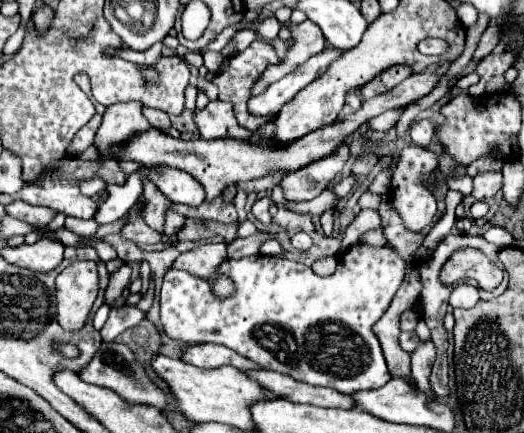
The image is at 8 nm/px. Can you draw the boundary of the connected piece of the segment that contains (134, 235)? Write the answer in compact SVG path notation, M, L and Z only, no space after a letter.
M141 196L141 198L139 198L135 204L133 204L133 208L127 212L127 222L125 222L125 226L121 228L119 236L121 236L123 240L135 242L137 246L159 244L163 236L161 236L159 232L151 230L151 228L145 224L145 220L143 220L143 214L141 214L143 206L145 206L145 198Z

